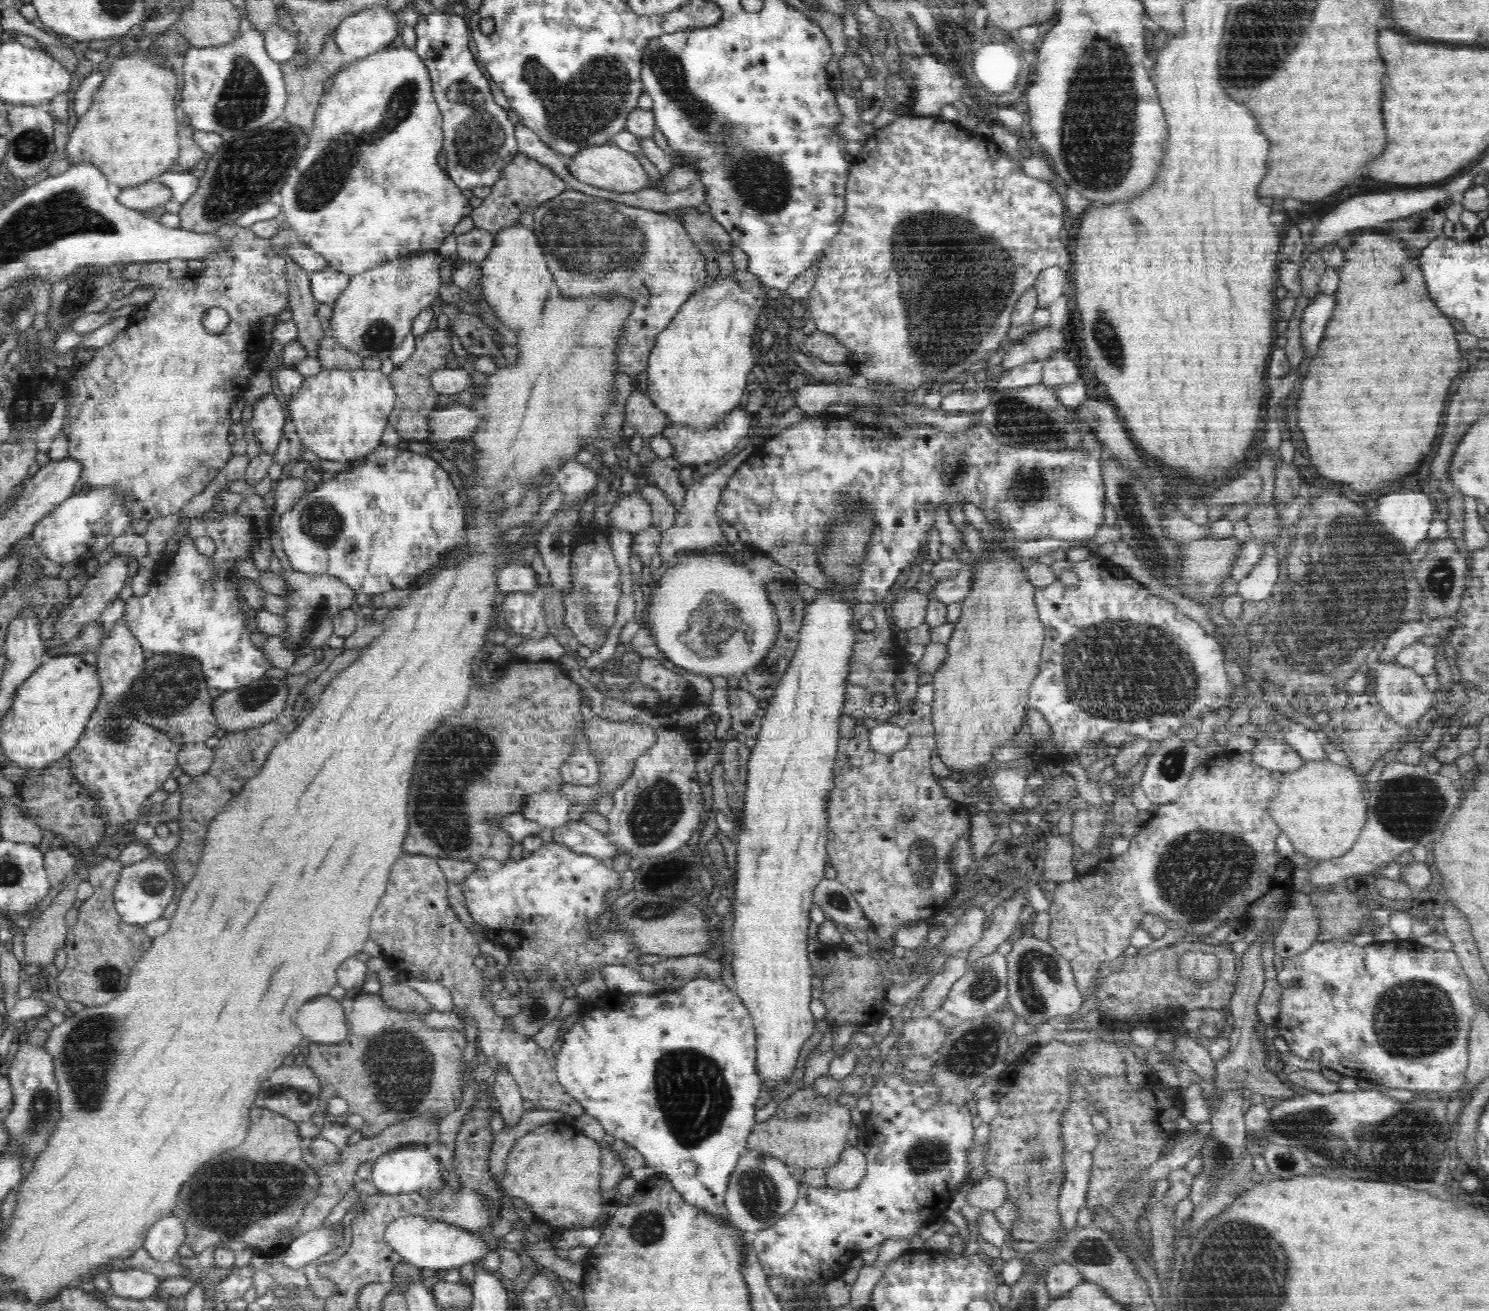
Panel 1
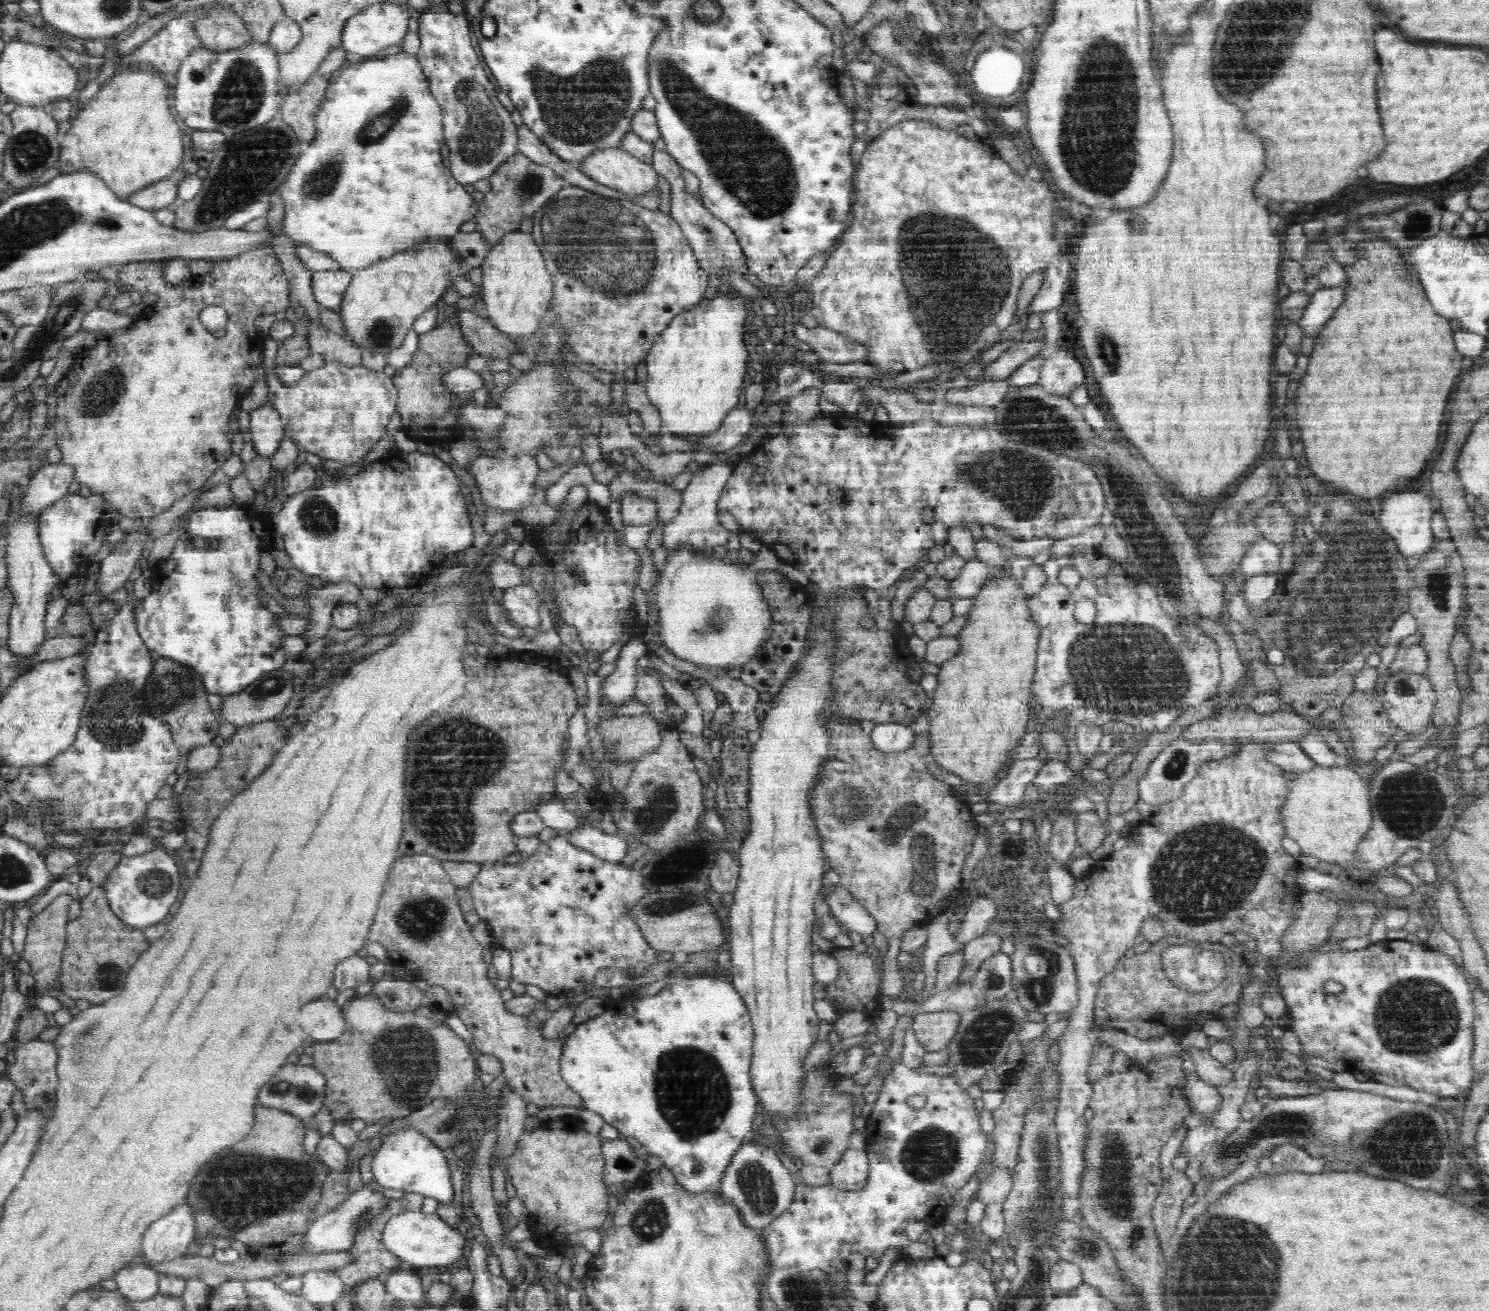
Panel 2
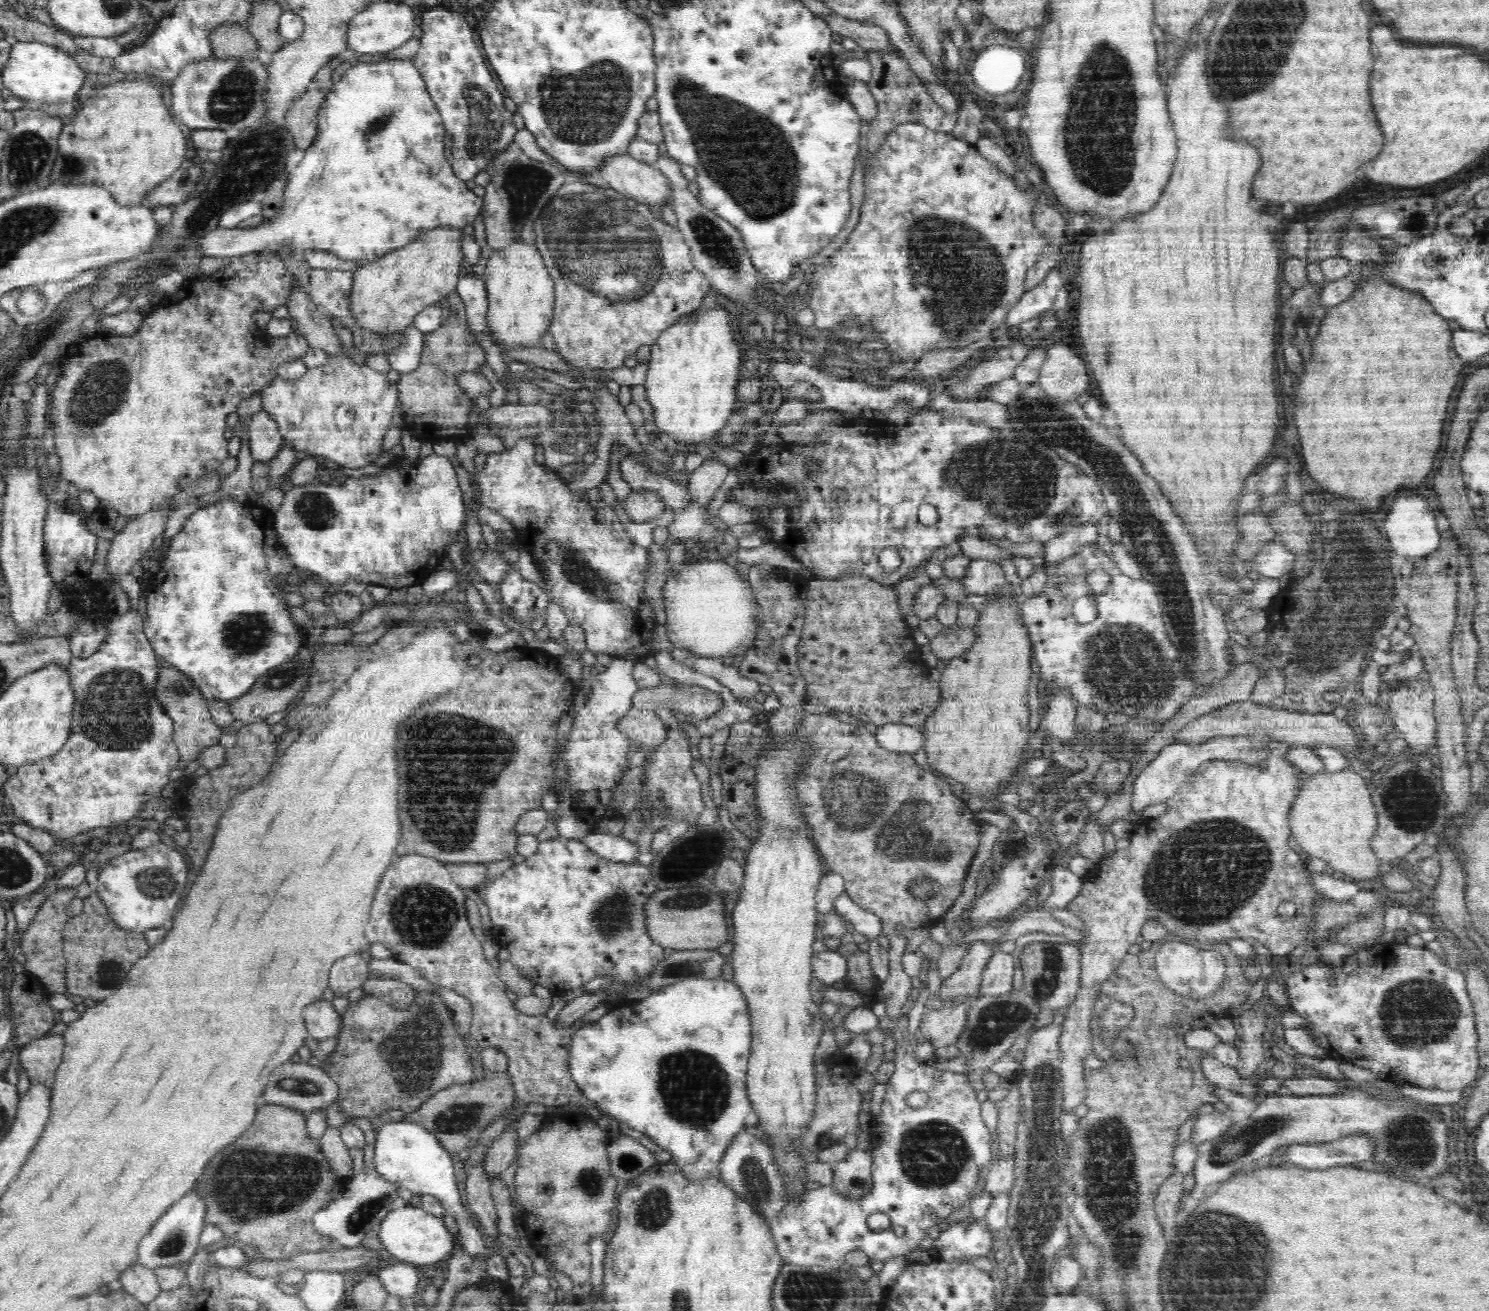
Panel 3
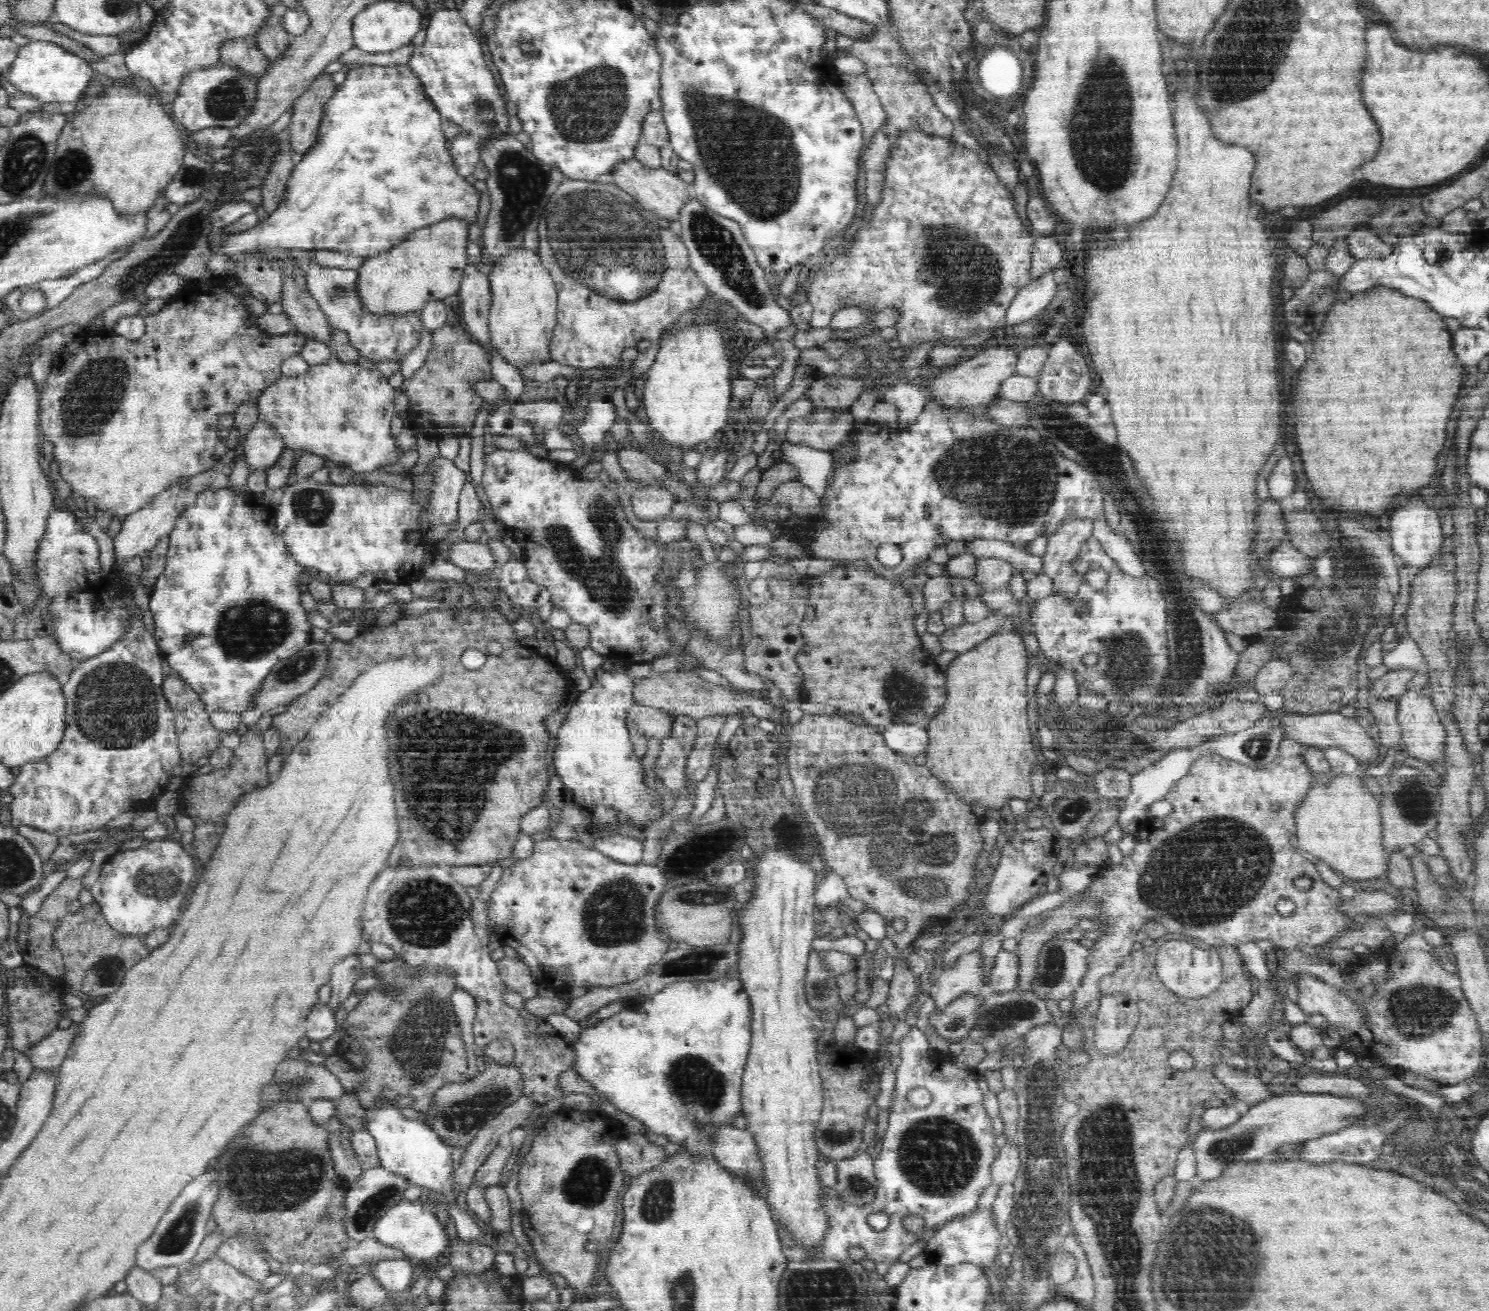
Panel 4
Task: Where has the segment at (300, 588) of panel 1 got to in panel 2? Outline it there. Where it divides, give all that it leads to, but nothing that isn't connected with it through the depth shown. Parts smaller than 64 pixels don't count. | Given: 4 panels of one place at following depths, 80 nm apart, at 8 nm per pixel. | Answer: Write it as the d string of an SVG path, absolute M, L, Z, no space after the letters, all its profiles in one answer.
M345 581L344 583L327 583L320 588L312 588L306 594L304 600L310 608L307 622L308 628L299 634L306 643L320 640L331 632L331 620L334 608L338 608L342 602L356 602L361 598L359 586Z

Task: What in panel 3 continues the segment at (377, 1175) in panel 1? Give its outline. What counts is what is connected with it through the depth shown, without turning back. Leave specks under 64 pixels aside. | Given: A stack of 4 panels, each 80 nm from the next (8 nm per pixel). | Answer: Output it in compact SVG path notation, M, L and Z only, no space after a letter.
M415 1121L390 1122L380 1130L380 1138L375 1147L375 1166L377 1172L384 1180L397 1184L400 1188L410 1190L414 1195L431 1195L438 1198L446 1213L450 1213L457 1222L458 1241L466 1254L472 1258L482 1258L484 1252L489 1250L486 1240L474 1227L470 1215L460 1201L456 1172L452 1166L452 1154L440 1145L436 1136L418 1125Z

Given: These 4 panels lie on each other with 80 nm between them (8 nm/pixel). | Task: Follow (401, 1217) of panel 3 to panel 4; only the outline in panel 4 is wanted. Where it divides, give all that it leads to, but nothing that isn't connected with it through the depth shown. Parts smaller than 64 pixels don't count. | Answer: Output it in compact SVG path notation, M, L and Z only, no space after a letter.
M404 1198L388 1209L384 1216L380 1216L380 1220L376 1220L372 1238L396 1250L401 1250L406 1259L418 1264L435 1261L439 1254L450 1247L446 1233L447 1231L444 1231L444 1226L434 1213L424 1208L419 1201L409 1201Z

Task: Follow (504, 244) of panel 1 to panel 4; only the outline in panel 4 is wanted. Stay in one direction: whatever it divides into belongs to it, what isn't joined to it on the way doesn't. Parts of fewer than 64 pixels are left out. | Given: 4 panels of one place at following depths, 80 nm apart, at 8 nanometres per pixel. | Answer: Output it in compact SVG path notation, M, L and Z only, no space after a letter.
M518 247L506 253L488 274L492 304L488 330L492 347L514 364L544 364L548 356L550 338L557 323L559 306L553 278L538 253Z

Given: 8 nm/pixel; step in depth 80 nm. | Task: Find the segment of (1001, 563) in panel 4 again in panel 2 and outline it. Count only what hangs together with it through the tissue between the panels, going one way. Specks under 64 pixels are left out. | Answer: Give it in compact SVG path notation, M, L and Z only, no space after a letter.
M977 559L968 560L956 580L950 581L950 599L973 598L982 592L984 584L992 578L1000 578L1001 570L995 565L987 565Z

